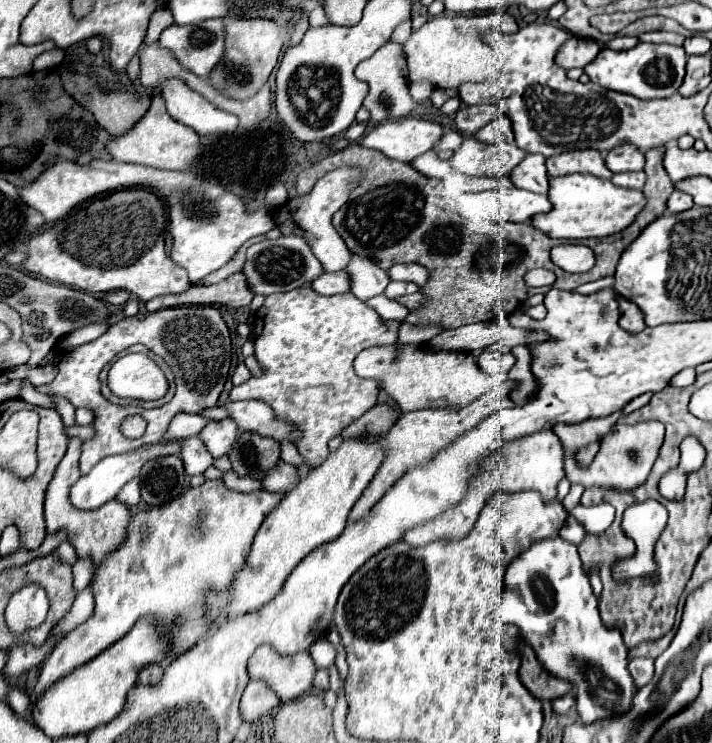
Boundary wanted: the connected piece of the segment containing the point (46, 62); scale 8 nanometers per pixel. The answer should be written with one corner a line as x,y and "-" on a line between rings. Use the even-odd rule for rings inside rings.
52,49
52,51
46,51
46,53
38,55
38,57
34,59
32,69
34,69
34,71
52,69
52,67
58,67
62,61
64,61
64,51
62,51
62,49

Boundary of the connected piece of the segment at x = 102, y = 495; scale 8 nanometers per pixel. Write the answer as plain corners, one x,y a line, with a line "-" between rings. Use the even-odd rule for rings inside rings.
160,441
160,443
154,443
154,445
144,445
140,449
136,449
134,453
126,453
126,455
112,455
112,457
106,457
102,459
88,475
82,475
70,489
70,503
76,507
76,509
84,509
84,511
90,511
90,509
98,509
102,507
106,501
114,499
120,491
120,487
130,481
132,477
138,475
140,467
150,461
150,459
156,459
156,457
162,457
162,455
178,455
180,451
180,445
178,441
-
82,501
82,505
80,505

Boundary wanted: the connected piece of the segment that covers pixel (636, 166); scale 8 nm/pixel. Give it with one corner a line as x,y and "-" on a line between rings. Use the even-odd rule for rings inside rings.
618,145
608,151
606,155
606,167
612,173
622,171
642,171
644,167
644,155
634,149
634,145

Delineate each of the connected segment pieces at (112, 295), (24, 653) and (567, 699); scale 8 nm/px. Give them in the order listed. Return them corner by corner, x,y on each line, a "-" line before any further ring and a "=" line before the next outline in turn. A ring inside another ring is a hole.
110,291
108,295
104,295
104,301
110,305
124,305
130,299
128,291
=
52,639
50,643
44,643
42,647
32,647
32,645
14,645
8,651
8,663
4,667
2,673
10,675
10,677
18,677
24,671
28,671
30,667
36,667
52,649
54,649
56,641
=
568,693
560,699
554,701
554,711
556,713
572,713
574,711
574,693

